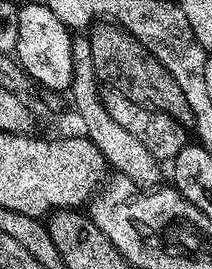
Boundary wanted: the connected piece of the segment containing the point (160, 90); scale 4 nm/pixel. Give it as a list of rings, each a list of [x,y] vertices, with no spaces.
[[[108,18],[102,19],[100,23],[103,25],[103,30],[109,27],[111,27],[111,30],[107,30],[107,38],[89,38],[91,54],[95,58],[95,62],[103,64],[103,48],[107,48],[119,60],[119,64],[129,72],[129,76],[133,76],[135,82],[133,82],[133,92],[131,94],[133,94],[132,98],[137,98],[139,106],[150,108],[163,114],[171,114],[171,118],[175,118],[180,124],[192,125],[191,106],[187,103],[187,98],[183,95],[183,89],[179,87],[179,82],[175,82],[175,78],[171,78],[171,70],[167,70],[167,66],[163,66],[163,62],[159,62],[159,58],[151,55],[120,24]]]

